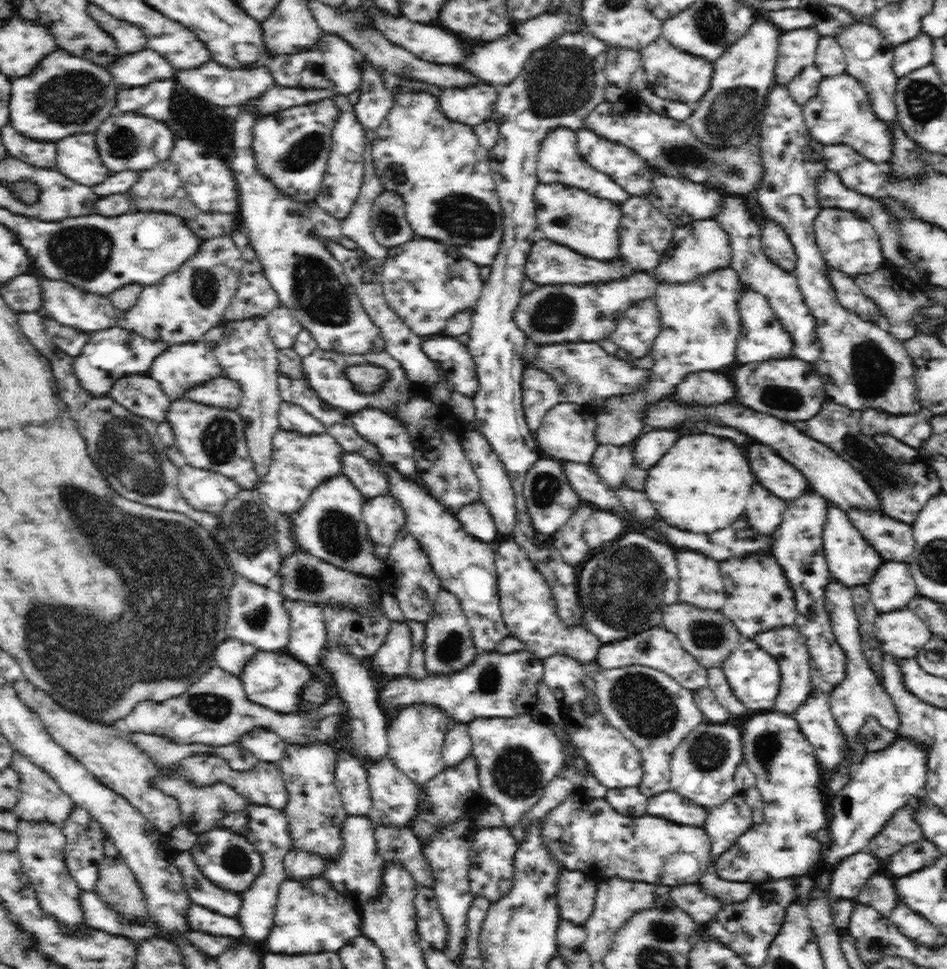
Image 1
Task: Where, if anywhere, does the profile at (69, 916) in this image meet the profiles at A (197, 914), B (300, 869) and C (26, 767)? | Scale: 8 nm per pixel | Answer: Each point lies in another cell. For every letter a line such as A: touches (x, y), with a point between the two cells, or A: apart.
A: apart
B: apart
C: touches (41, 822)

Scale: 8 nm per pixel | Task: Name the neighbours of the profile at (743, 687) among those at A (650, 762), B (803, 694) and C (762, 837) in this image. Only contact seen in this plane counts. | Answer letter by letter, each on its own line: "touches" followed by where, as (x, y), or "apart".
A: apart
B: touches (777, 664)
C: touches (763, 712)

